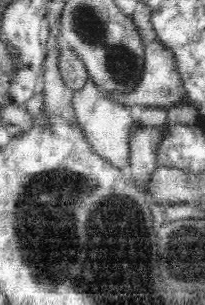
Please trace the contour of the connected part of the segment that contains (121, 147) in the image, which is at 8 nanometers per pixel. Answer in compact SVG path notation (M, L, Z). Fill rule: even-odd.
M89 76L81 90L74 91L72 107L76 114L78 125L92 149L100 157L108 160L113 166L127 171L127 160L130 159L130 150L127 150L127 130L131 127L131 118L138 115L137 108L122 105L109 97L103 97L102 90Z

